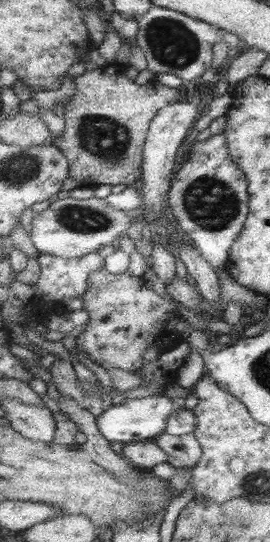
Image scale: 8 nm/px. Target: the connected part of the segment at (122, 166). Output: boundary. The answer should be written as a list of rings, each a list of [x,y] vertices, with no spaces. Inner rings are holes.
[[[117,64],[87,71],[83,76],[75,78],[77,91],[71,97],[71,103],[65,106],[65,131],[52,142],[66,153],[70,160],[70,178],[79,187],[94,188],[99,184],[110,184],[117,190],[137,182],[142,176],[146,141],[154,116],[169,104],[182,100],[179,88],[167,87],[156,80],[151,84],[138,85],[124,73],[125,67]]]

